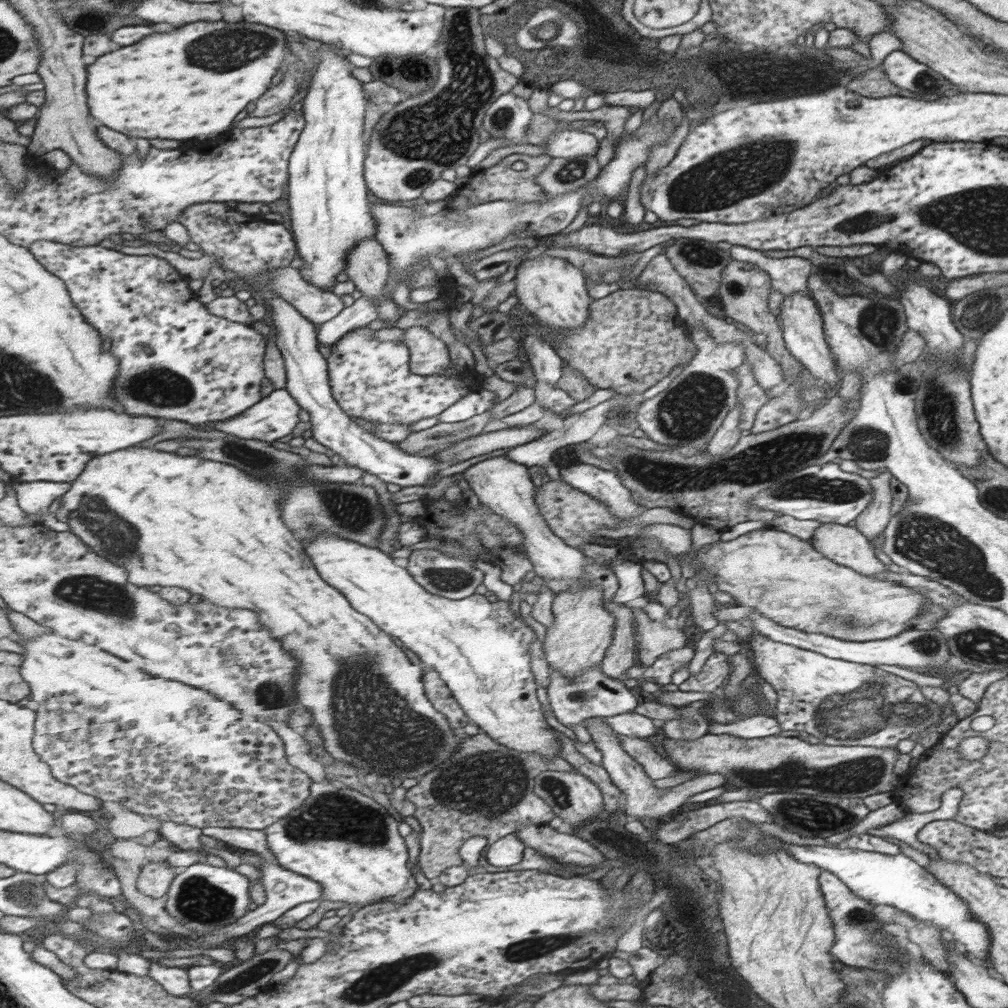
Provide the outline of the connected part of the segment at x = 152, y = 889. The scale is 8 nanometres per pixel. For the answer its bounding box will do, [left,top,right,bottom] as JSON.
[137,859,177,899]

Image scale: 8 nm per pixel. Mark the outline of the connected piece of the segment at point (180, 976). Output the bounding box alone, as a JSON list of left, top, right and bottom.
[149,960,195,996]

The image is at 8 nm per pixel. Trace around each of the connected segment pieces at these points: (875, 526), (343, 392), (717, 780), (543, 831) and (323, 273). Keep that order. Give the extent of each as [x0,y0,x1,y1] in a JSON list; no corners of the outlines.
[[855,472,893,547],[328,327,476,425],[582,717,727,820],[515,823,604,870],[289,45,378,290]]

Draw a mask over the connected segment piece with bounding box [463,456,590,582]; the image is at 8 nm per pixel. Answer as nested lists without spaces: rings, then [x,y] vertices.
[[[494,456],[494,458],[482,460],[474,466],[470,466],[463,472],[463,478],[474,490],[480,503],[484,503],[494,514],[508,519],[508,522],[518,532],[524,534],[523,546],[524,551],[527,552],[526,556],[533,564],[532,574],[536,574],[546,581],[554,580],[554,578],[560,578],[560,580],[579,578],[581,582],[584,582],[585,566],[589,563],[590,558],[586,557],[577,547],[568,546],[550,531],[534,502],[535,486],[529,475],[528,467],[512,462],[504,456]]]

